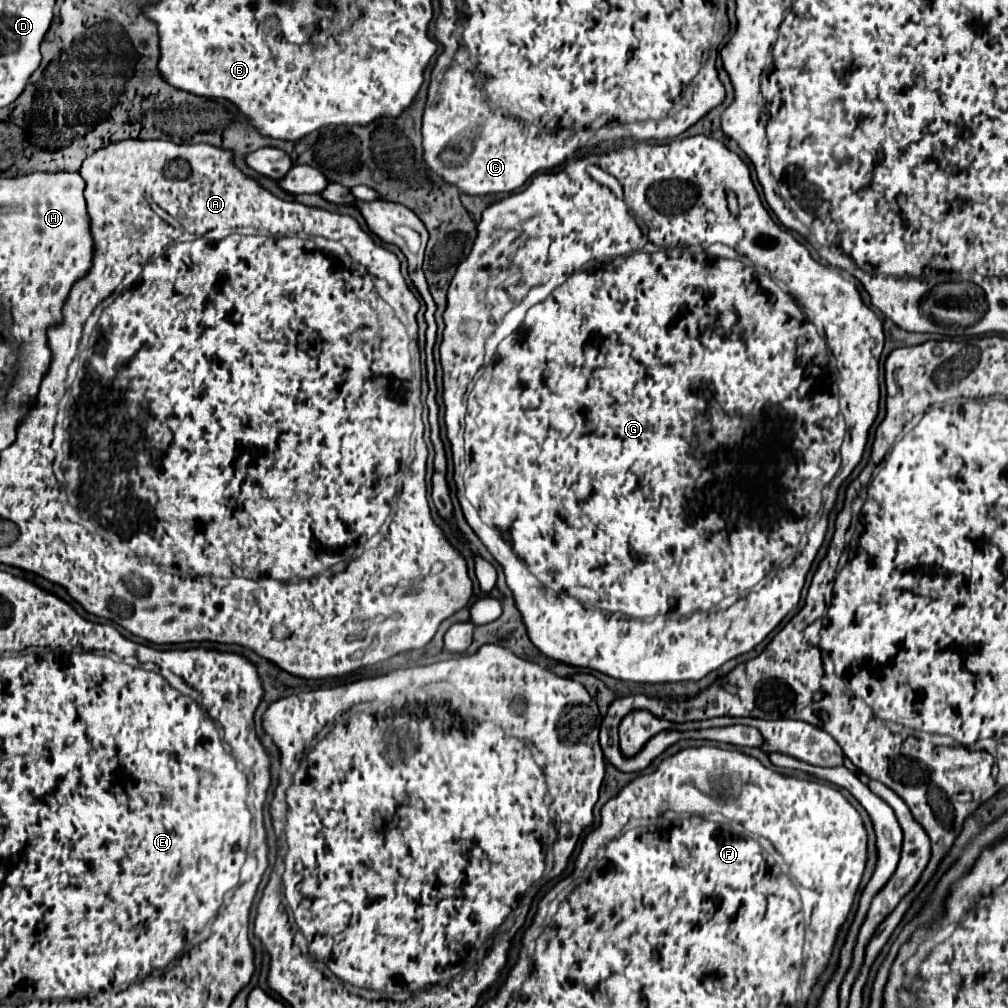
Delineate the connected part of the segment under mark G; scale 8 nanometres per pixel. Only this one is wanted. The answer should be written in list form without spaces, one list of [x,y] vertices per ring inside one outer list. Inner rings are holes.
[[[694,135],[694,137],[686,137],[686,139],[674,139],[674,141],[668,141],[668,143],[660,143],[660,145],[650,145],[650,143],[640,143],[640,141],[630,141],[628,145],[620,147],[620,149],[614,149],[614,151],[608,151],[608,153],[602,153],[602,155],[586,155],[582,159],[574,159],[570,161],[564,169],[556,171],[556,173],[540,173],[536,175],[530,185],[502,201],[496,201],[492,205],[488,205],[482,213],[482,219],[478,223],[478,235],[476,235],[476,241],[472,245],[472,251],[468,253],[466,261],[458,267],[452,283],[450,283],[450,289],[448,289],[448,305],[444,309],[444,323],[446,323],[446,329],[444,329],[444,337],[442,337],[442,343],[440,343],[440,361],[442,361],[442,369],[444,369],[444,395],[442,395],[442,401],[446,405],[446,413],[444,413],[444,421],[446,421],[446,433],[448,433],[448,441],[450,441],[452,458],[454,464],[454,481],[456,483],[456,495],[458,501],[460,501],[460,507],[462,507],[462,513],[464,513],[464,519],[468,521],[468,525],[474,529],[474,533],[482,539],[482,543],[488,547],[488,551],[492,553],[492,557],[504,567],[504,575],[506,575],[506,585],[508,589],[512,591],[514,595],[514,603],[518,607],[518,611],[522,613],[522,621],[526,625],[526,631],[528,631],[528,637],[530,641],[550,659],[556,659],[560,663],[566,663],[566,665],[574,665],[574,667],[584,667],[584,669],[594,669],[594,671],[600,671],[608,677],[614,677],[614,679],[622,679],[622,681],[636,681],[636,683],[676,683],[676,681],[700,681],[702,677],[706,677],[710,671],[716,671],[718,667],[722,667],[726,661],[738,657],[738,655],[744,655],[748,651],[752,651],[758,643],[762,643],[766,639],[766,635],[770,631],[774,631],[778,627],[778,623],[792,611],[796,609],[798,601],[800,601],[800,591],[804,587],[804,581],[806,581],[806,575],[812,567],[812,561],[818,553],[818,549],[822,547],[824,543],[824,537],[826,537],[826,529],[828,529],[828,513],[834,509],[834,503],[836,503],[836,495],[838,495],[838,489],[840,485],[848,479],[848,475],[852,473],[852,469],[862,461],[862,455],[864,455],[864,447],[866,447],[866,441],[868,441],[868,431],[872,427],[872,423],[876,421],[878,417],[878,399],[880,399],[880,389],[878,389],[878,361],[880,361],[880,355],[882,355],[882,347],[884,347],[884,333],[882,333],[882,321],[878,319],[878,315],[868,309],[864,303],[862,303],[862,297],[860,291],[857,289],[858,282],[856,279],[842,277],[836,269],[832,269],[832,265],[828,261],[838,261],[838,257],[842,257],[844,253],[840,251],[838,245],[832,245],[832,247],[822,247],[818,245],[816,240],[812,240],[814,243],[810,243],[808,239],[805,239],[802,235],[796,233],[796,231],[791,231],[786,229],[782,225],[776,225],[770,217],[770,213],[764,209],[760,197],[758,197],[758,191],[754,189],[754,183],[750,179],[750,171],[748,171],[748,165],[740,159],[740,155],[736,155],[734,151],[730,151],[724,143],[716,141],[716,139],[710,139],[706,135]],[[586,165],[598,165],[600,169],[612,173],[620,185],[624,187],[624,199],[620,201],[610,189],[600,189],[600,185],[596,181],[592,181],[592,177],[586,173]],[[728,189],[734,191],[736,199],[738,199],[738,215],[734,215],[730,209],[728,209]],[[508,337],[508,355],[500,357],[500,369],[502,373],[500,375],[482,375],[474,389],[470,391],[468,395],[468,413],[465,401],[462,401],[464,393],[466,393],[466,385],[471,383],[477,371],[482,367],[483,361],[488,365],[496,353],[496,347],[498,343]],[[826,351],[828,351],[829,358],[830,355],[834,353],[834,357],[838,357],[838,369],[840,369],[840,374],[838,379],[835,381],[837,385],[834,385],[834,379],[832,379],[832,373],[826,371]],[[847,421],[850,423],[850,443],[848,443],[848,451],[844,453],[844,459],[840,457],[840,447],[846,437],[849,437]],[[464,441],[466,441],[466,451],[470,455],[470,463],[468,467],[466,464],[466,454],[464,450]],[[820,507],[824,509],[821,516],[823,516],[818,525],[814,525],[814,529],[810,529],[810,537],[808,537],[808,543],[804,547],[804,551],[798,553],[798,543],[802,541],[802,533],[808,529],[808,517],[810,513],[816,515],[820,511]],[[718,509],[726,509],[726,513],[730,513],[728,519],[720,519],[718,515]]]

